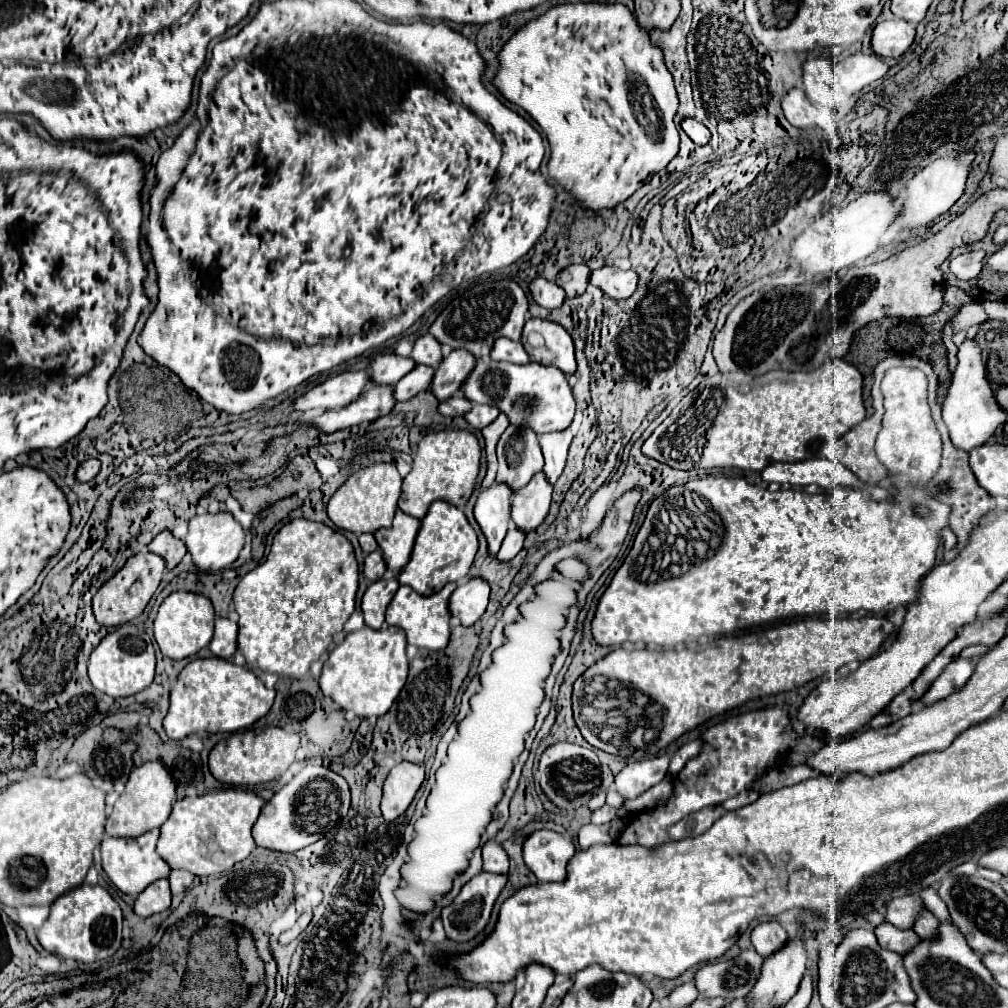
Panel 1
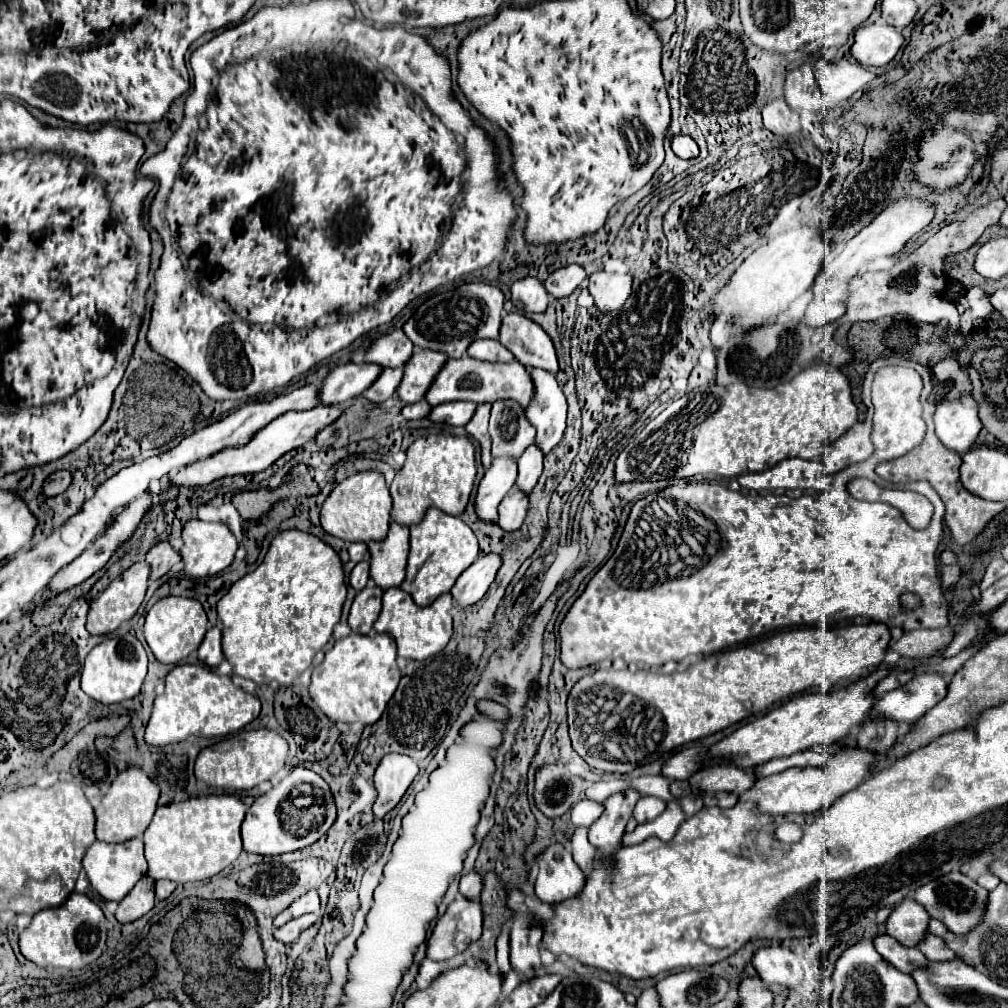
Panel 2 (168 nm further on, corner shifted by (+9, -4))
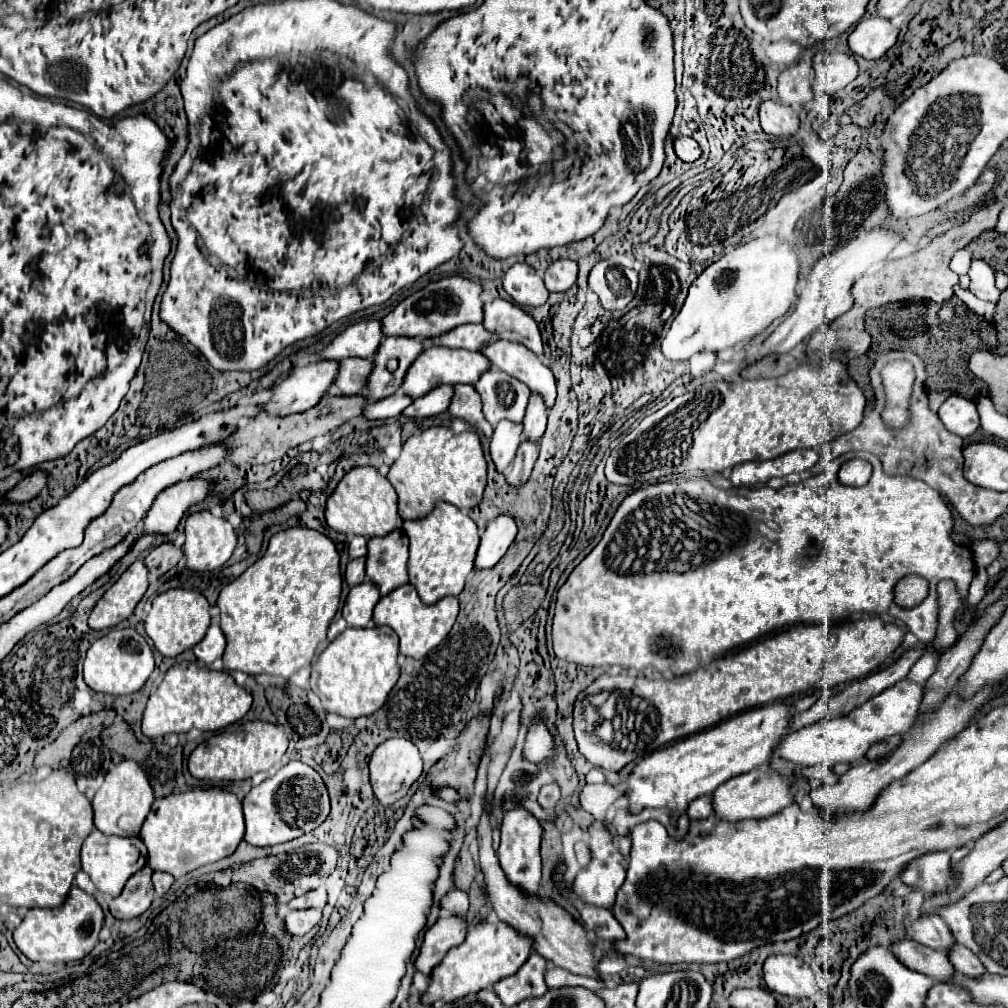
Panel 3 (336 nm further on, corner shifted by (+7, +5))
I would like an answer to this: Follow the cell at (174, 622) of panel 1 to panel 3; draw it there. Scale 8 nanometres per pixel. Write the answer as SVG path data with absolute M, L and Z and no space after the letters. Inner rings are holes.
M169 589L153 599L153 607L145 617L145 631L161 655L177 657L205 637L205 631L211 621L209 609L210 604L201 593L185 589Z

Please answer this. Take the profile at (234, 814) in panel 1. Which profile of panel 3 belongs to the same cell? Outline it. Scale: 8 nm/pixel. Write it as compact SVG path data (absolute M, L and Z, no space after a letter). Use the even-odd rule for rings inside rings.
M209 787L155 799L139 837L149 849L147 865L153 871L167 871L173 877L183 877L193 869L229 857L243 839L243 833L245 823L239 799L229 791Z

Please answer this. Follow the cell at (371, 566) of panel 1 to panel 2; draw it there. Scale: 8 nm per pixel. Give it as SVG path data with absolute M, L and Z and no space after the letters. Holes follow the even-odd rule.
M359 562L353 570L351 570L351 576L349 576L349 584L359 592L367 586L369 582L369 562Z

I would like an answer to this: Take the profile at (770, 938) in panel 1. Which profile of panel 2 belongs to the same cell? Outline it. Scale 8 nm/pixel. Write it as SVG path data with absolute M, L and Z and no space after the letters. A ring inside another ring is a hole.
M763 946L751 958L757 974L773 986L797 986L801 984L803 970L795 954L783 946Z

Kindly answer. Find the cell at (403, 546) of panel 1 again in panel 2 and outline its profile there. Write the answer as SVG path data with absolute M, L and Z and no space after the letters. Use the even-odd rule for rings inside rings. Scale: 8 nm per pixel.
M391 522L391 530L385 540L369 542L371 552L371 578L373 582L389 590L399 586L405 578L407 554L409 554L409 528Z

